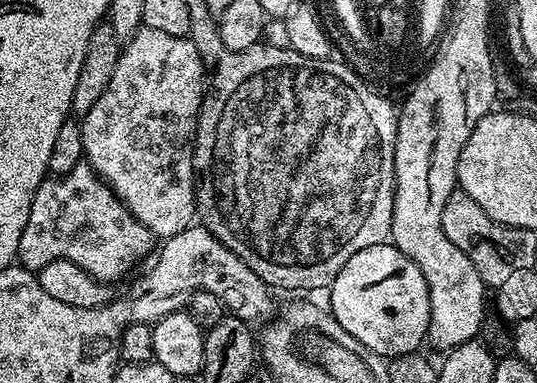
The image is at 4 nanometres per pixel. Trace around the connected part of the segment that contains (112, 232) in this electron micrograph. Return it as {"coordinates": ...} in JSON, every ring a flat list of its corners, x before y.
{"coordinates":[[81,160,68,173,47,177,40,184,28,212,28,224,24,224,24,232,20,236,17,261,27,270,37,272,52,260,68,260,84,268,84,272,92,275,97,282,114,284,149,252,150,241,152,235,148,227,140,224,122,199,105,182,95,177,90,163]]}

